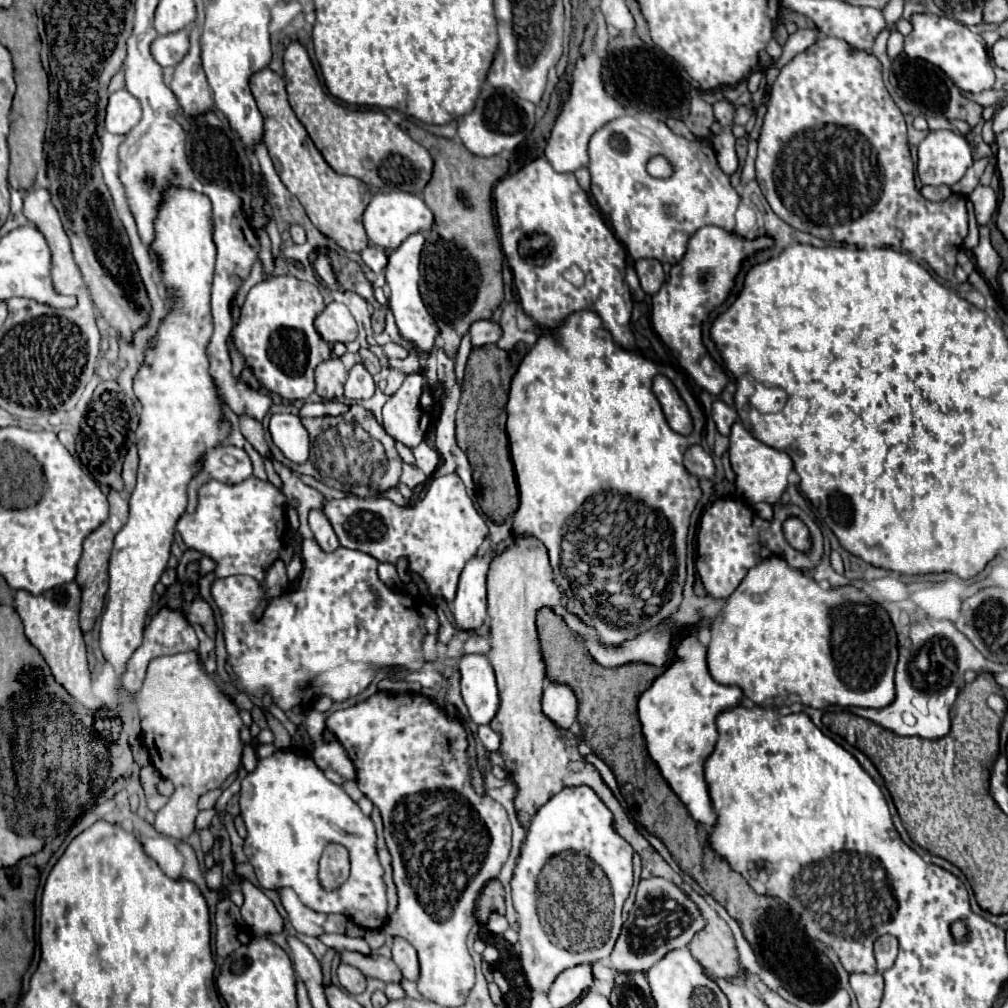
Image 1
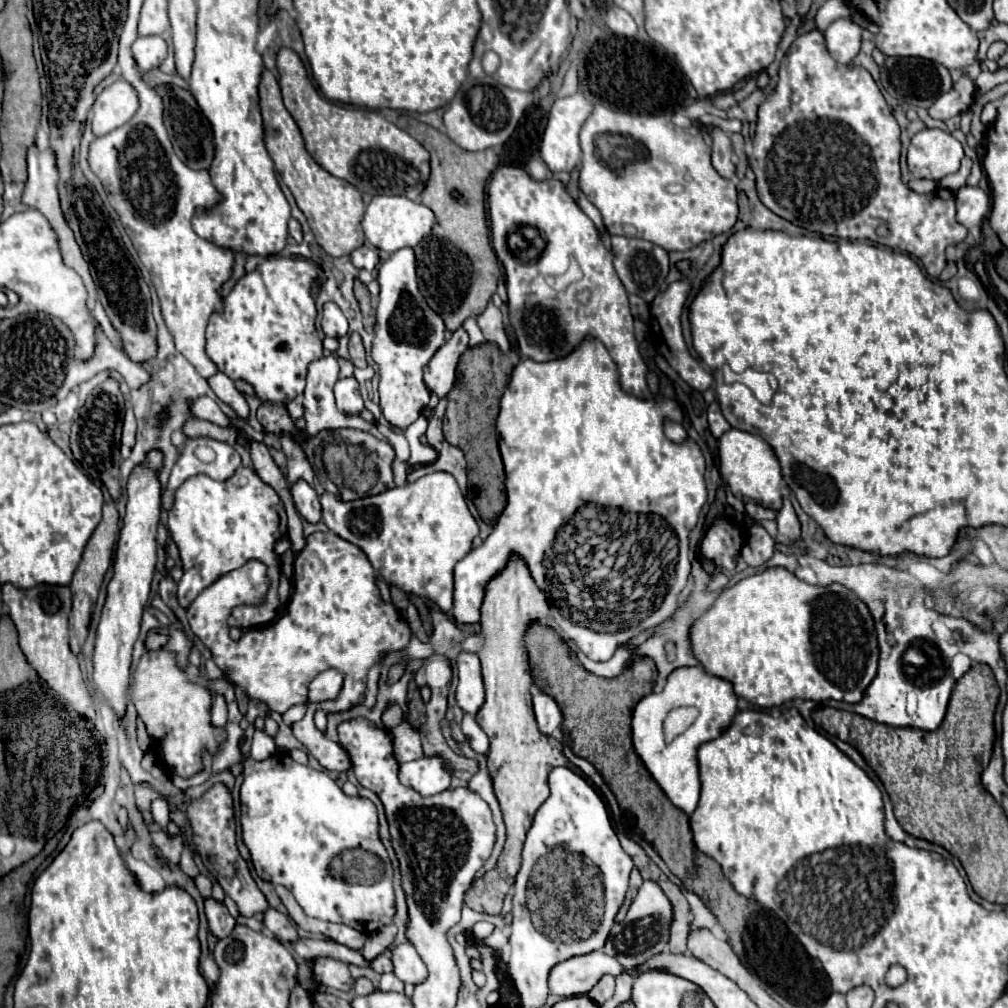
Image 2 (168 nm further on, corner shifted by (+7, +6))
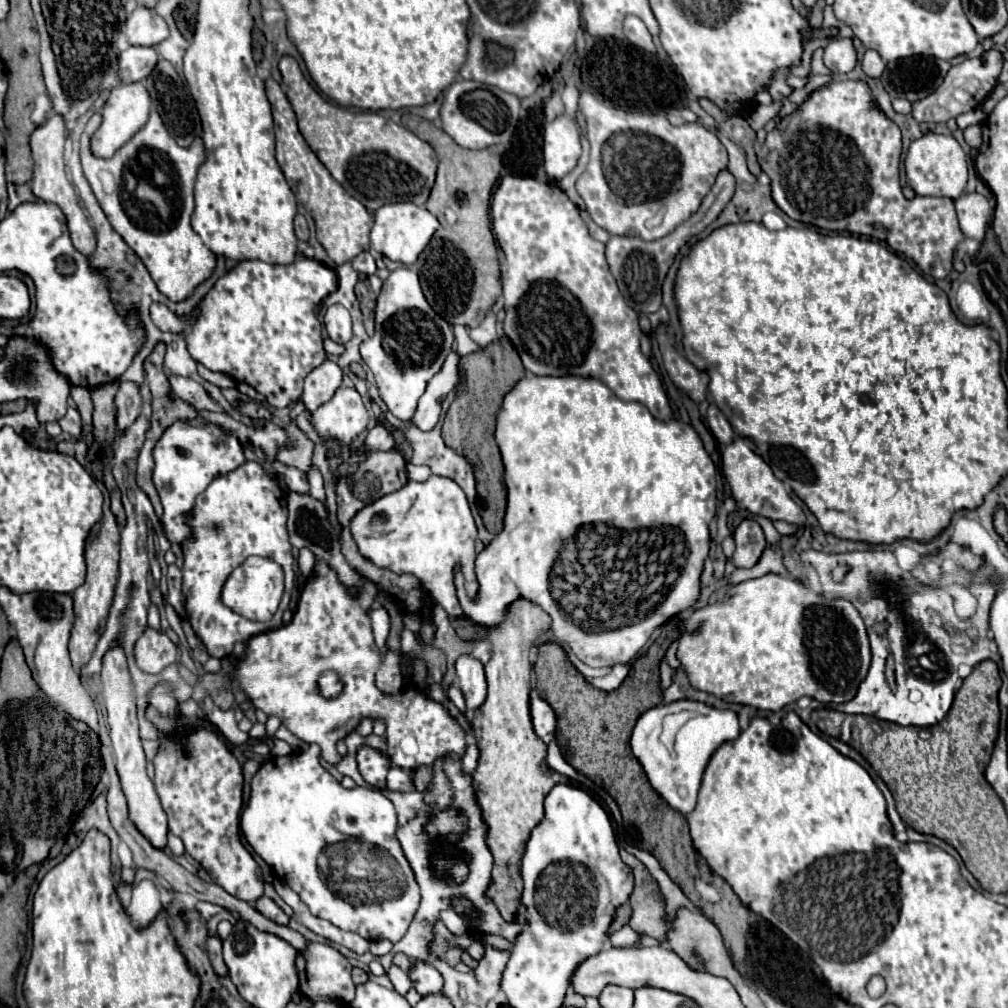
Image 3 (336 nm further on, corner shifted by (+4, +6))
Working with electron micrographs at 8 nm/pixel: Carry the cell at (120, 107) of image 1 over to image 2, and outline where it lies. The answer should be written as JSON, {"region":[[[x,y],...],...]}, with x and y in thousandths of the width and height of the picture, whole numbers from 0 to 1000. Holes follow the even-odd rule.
{"region":[[[114,80],[92,102],[92,134],[100,136],[126,122],[138,108],[136,90],[126,80]]]}

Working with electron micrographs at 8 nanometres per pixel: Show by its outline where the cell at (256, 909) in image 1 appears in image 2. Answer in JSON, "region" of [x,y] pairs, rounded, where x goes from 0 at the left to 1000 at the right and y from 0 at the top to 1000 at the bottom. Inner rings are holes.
{"region":[[[215,777],[207,785],[203,785],[197,793],[189,795],[186,801],[186,814],[189,818],[189,828],[193,842],[203,858],[205,864],[211,866],[215,876],[221,880],[223,888],[227,888],[235,900],[237,906],[243,910],[251,910],[253,906],[261,906],[267,896],[263,888],[257,884],[255,876],[249,870],[245,854],[237,848],[233,838],[233,807],[231,807],[231,791],[225,783],[225,779]]]}

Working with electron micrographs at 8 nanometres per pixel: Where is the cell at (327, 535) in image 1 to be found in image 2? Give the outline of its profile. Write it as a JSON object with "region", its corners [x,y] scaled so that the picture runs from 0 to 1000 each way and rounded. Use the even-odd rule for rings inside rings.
{"region":[[[297,475],[297,477],[289,479],[289,491],[293,495],[293,503],[295,503],[299,513],[303,513],[307,519],[316,519],[318,517],[316,493],[305,477]]]}

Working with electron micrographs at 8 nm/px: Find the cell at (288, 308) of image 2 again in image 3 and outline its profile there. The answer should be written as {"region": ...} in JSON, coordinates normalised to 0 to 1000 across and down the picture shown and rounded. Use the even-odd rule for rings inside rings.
{"region":[[[296,253],[288,263],[240,259],[214,279],[210,289],[198,301],[198,313],[192,320],[175,314],[165,303],[159,301],[151,301],[149,313],[155,324],[161,328],[183,328],[188,352],[202,364],[208,368],[218,368],[232,378],[246,380],[260,390],[270,404],[286,404],[298,396],[304,372],[323,356],[319,344],[319,322],[312,307],[325,291],[331,289],[333,283],[331,269],[327,269],[327,265],[312,257],[304,257],[302,253]]]}

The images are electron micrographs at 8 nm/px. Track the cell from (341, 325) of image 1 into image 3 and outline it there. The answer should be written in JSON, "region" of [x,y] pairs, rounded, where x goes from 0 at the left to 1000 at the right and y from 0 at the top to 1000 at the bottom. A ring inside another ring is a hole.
{"region":[[[327,303],[321,313],[321,324],[325,334],[333,340],[343,340],[349,334],[349,318],[347,311],[339,303]]]}

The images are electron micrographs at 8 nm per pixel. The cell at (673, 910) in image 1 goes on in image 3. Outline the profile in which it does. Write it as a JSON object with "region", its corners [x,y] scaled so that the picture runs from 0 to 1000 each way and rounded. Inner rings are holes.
{"region":[[[619,918],[615,924],[611,924],[611,926],[605,928],[607,939],[621,939],[621,941],[635,939],[635,932],[637,932],[637,928],[631,926],[625,918]]]}

